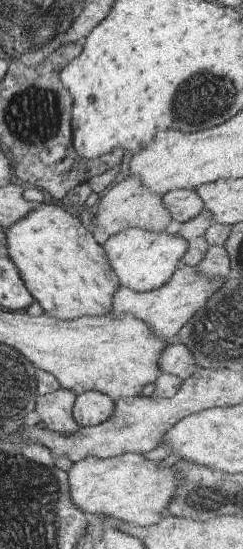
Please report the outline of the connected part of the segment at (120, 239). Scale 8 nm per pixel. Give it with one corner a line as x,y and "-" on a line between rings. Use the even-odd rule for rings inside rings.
139,227
129,228
111,238
103,244
107,259
122,287
131,287
135,291
148,292
163,287
177,268
183,265
183,255
187,253
189,243
177,235
163,231
147,231

